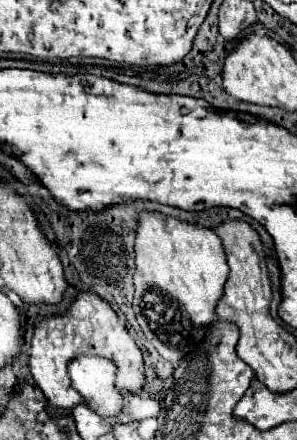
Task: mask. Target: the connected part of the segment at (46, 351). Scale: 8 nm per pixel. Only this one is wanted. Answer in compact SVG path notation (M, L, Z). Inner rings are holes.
M79 293L71 309L67 311L67 315L39 321L35 325L35 335L31 345L33 347L31 347L29 367L33 379L37 387L43 391L49 405L55 409L73 409L75 405L85 403L85 399L71 387L71 379L67 373L67 365L79 355L97 355L97 357L111 359L119 369L115 377L115 387L119 389L121 395L137 395L145 385L143 357L139 347L131 339L125 325L119 323L119 317L109 307L109 303L105 303L97 295Z

